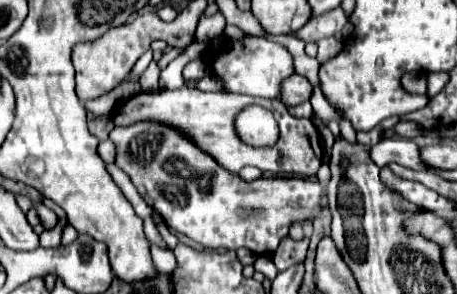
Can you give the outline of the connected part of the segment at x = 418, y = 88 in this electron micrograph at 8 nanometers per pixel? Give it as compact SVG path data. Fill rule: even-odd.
M423 72L406 73L401 79L403 88L416 94L425 94L427 90L426 74Z

